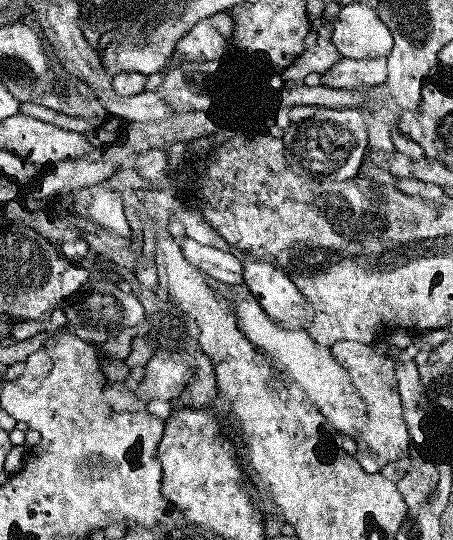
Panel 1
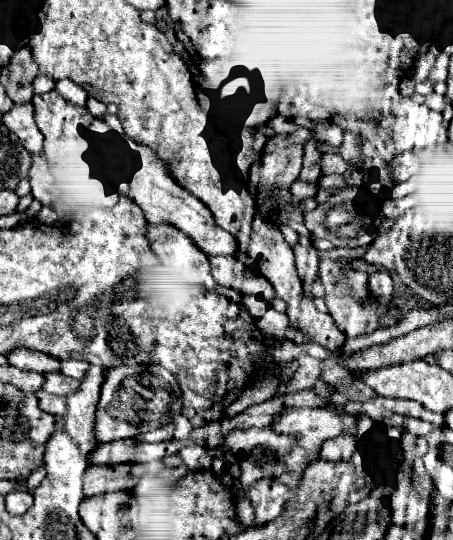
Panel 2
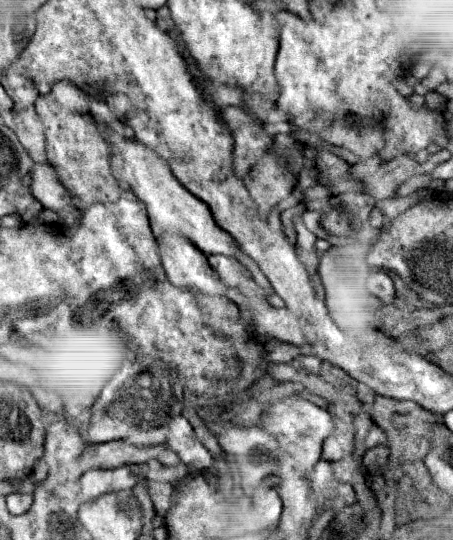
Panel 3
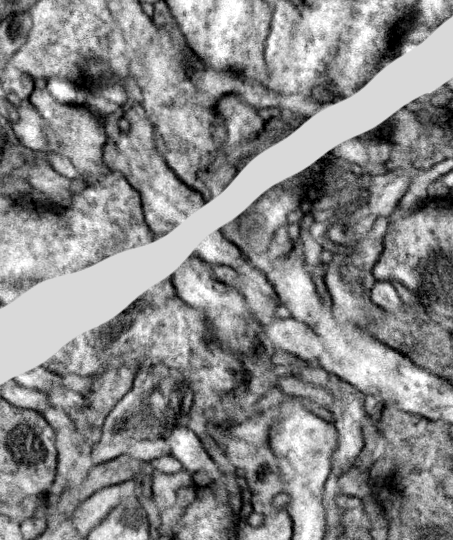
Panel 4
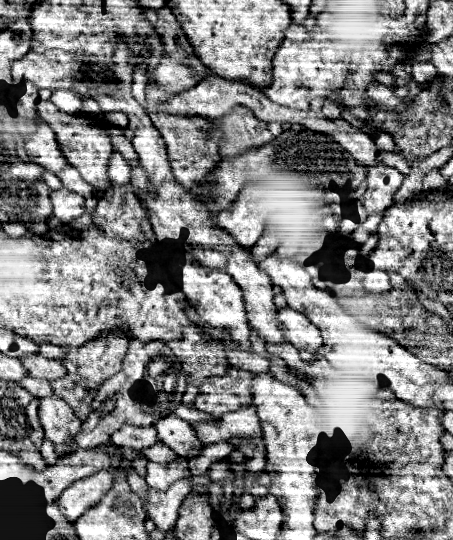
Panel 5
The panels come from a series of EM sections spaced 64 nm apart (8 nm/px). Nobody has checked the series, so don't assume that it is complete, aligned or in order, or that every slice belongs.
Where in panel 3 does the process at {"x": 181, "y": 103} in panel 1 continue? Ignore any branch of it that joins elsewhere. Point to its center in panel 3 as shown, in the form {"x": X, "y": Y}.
{"x": 255, "y": 451}

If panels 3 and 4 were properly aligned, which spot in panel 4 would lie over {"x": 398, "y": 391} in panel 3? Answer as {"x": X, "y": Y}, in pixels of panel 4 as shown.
{"x": 405, "y": 404}

